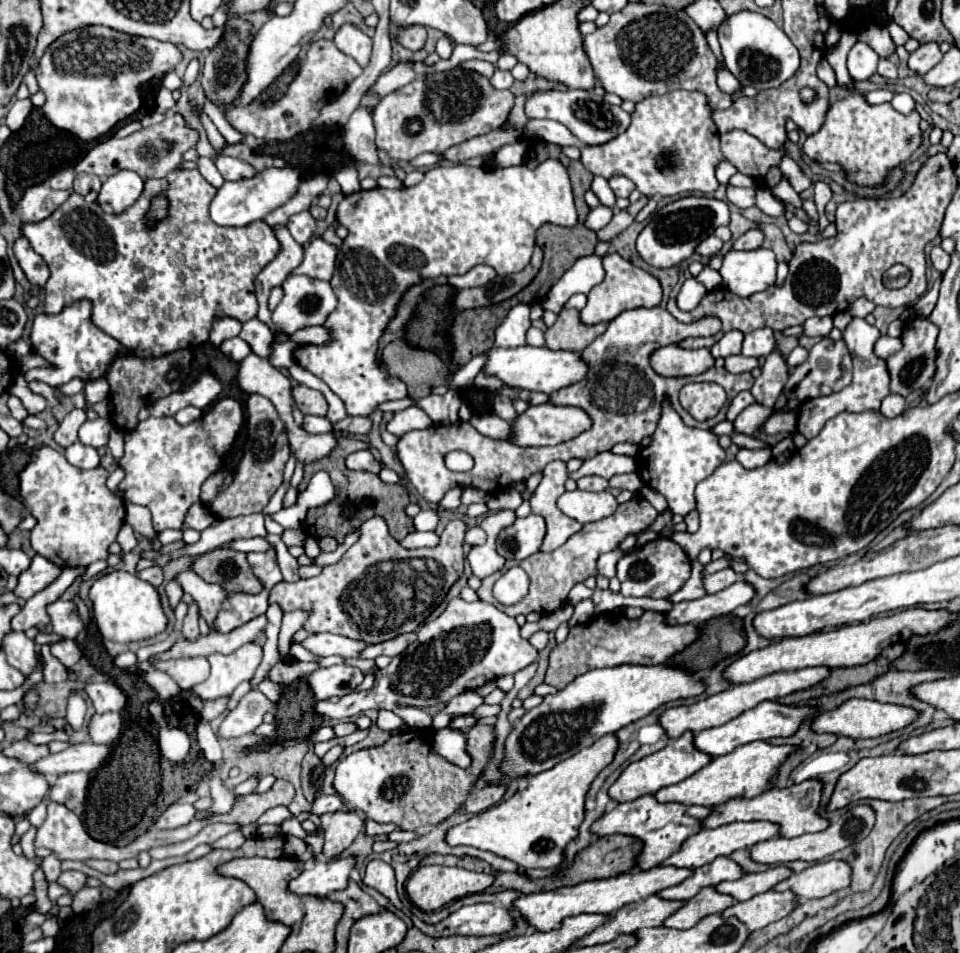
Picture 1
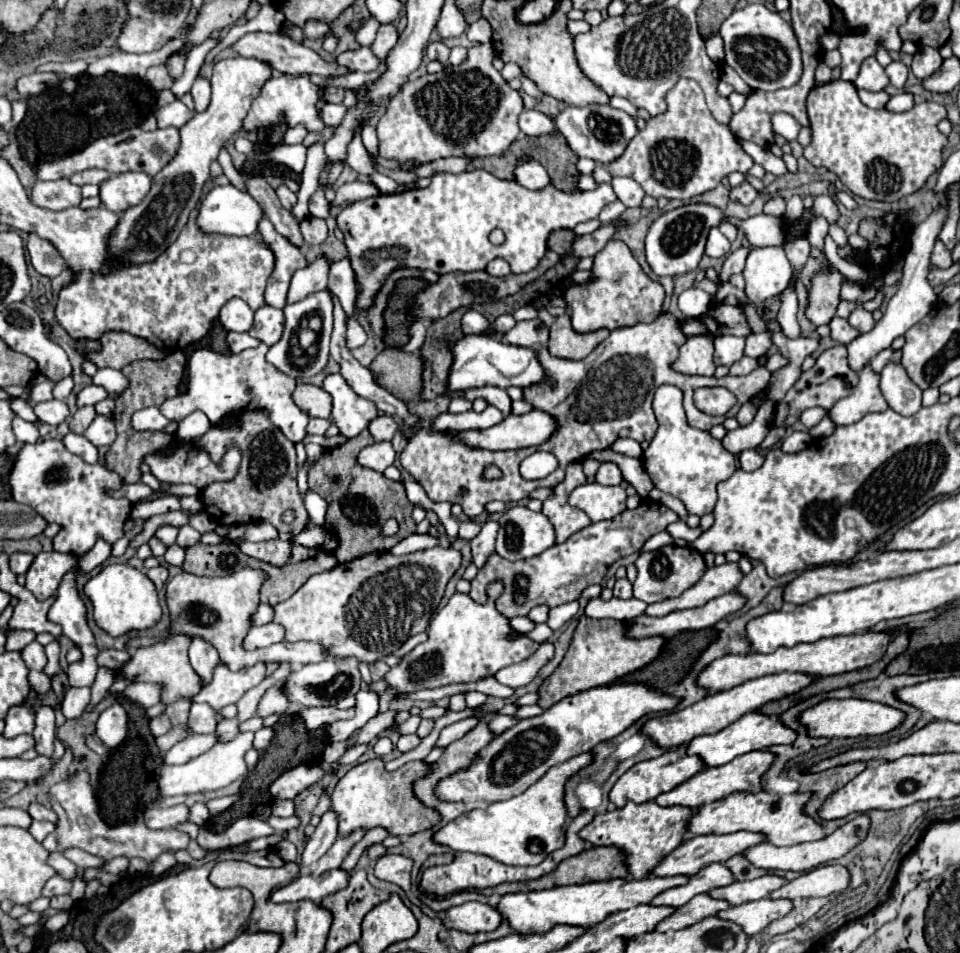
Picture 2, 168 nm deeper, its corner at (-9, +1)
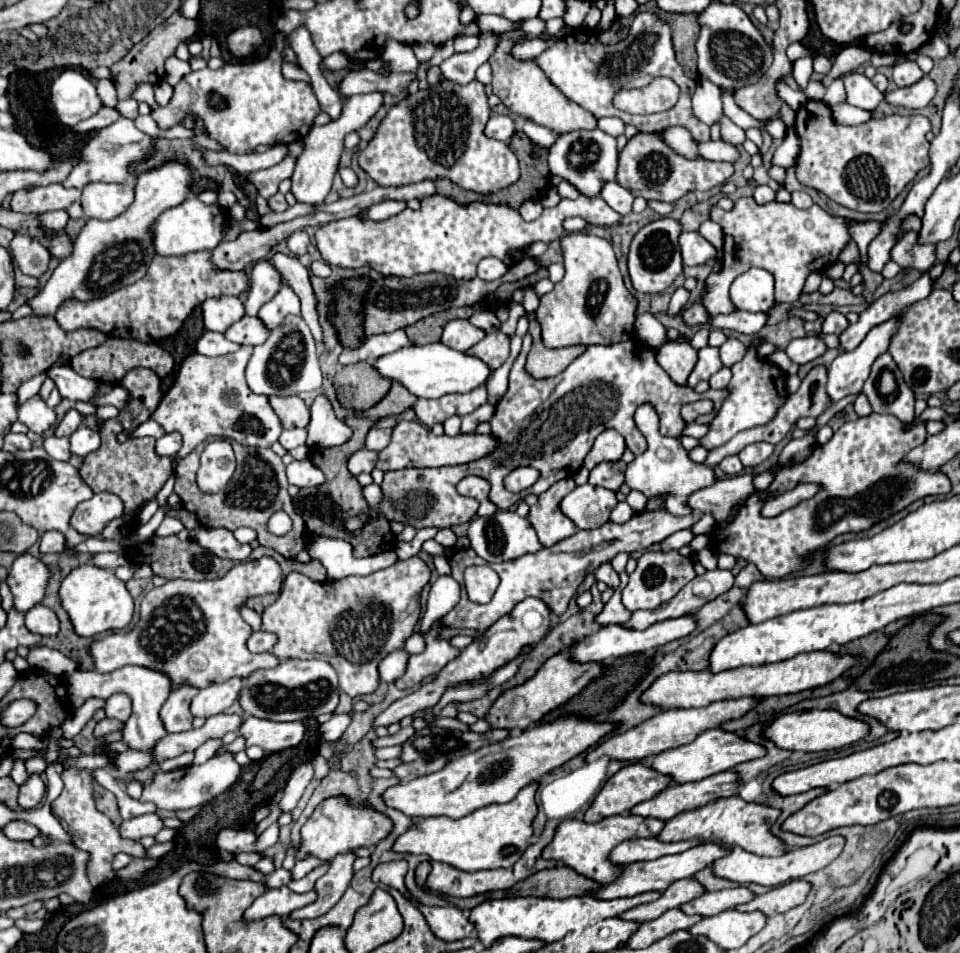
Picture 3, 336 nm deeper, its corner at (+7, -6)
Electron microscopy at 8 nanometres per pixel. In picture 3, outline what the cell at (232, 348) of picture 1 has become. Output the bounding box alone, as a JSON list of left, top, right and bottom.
[196,331,240,357]

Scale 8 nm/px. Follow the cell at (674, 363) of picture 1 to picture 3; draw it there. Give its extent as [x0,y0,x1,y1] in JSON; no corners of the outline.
[656,343,696,385]

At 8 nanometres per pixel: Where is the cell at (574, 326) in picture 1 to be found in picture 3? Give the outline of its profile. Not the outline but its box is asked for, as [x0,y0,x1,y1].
[526,321,586,379]

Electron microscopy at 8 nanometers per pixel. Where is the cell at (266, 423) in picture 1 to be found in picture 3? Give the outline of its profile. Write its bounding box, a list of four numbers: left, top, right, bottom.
[174,439,308,559]

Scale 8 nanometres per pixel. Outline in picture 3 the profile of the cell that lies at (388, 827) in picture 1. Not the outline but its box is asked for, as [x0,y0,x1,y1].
[292,851,356,917]

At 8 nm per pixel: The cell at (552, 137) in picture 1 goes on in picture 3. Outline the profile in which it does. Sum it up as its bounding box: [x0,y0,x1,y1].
[484,115,516,143]

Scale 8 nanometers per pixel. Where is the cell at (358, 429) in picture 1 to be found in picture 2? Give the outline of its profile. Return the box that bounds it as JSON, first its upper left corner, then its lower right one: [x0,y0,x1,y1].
[368,414,398,442]

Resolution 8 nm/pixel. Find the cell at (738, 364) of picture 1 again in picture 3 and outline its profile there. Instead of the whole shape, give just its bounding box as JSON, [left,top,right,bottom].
[710,367,732,389]

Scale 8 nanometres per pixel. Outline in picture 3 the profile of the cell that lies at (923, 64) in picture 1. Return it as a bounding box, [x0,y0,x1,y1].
[894,59,922,87]

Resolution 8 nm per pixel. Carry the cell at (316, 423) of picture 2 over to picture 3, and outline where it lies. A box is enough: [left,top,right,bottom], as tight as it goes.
[278,429,306,451]

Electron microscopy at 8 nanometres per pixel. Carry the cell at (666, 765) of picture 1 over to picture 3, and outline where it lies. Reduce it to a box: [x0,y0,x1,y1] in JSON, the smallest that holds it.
[584,763,672,823]

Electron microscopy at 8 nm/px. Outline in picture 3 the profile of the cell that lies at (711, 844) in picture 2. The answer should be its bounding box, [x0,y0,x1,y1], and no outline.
[594,843,730,899]

